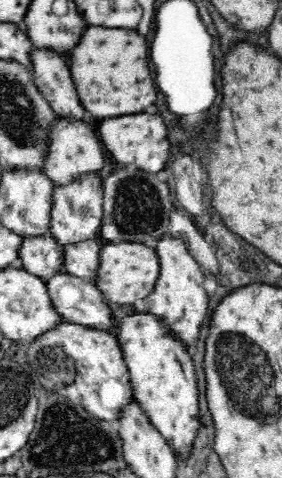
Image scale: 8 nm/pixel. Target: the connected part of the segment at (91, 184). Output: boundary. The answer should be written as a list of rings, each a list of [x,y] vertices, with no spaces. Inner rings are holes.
[[[100,169],[77,173],[68,181],[52,181],[51,207],[48,210],[47,221],[48,233],[59,245],[71,241],[83,241],[87,238],[94,239],[104,214],[105,192]]]

